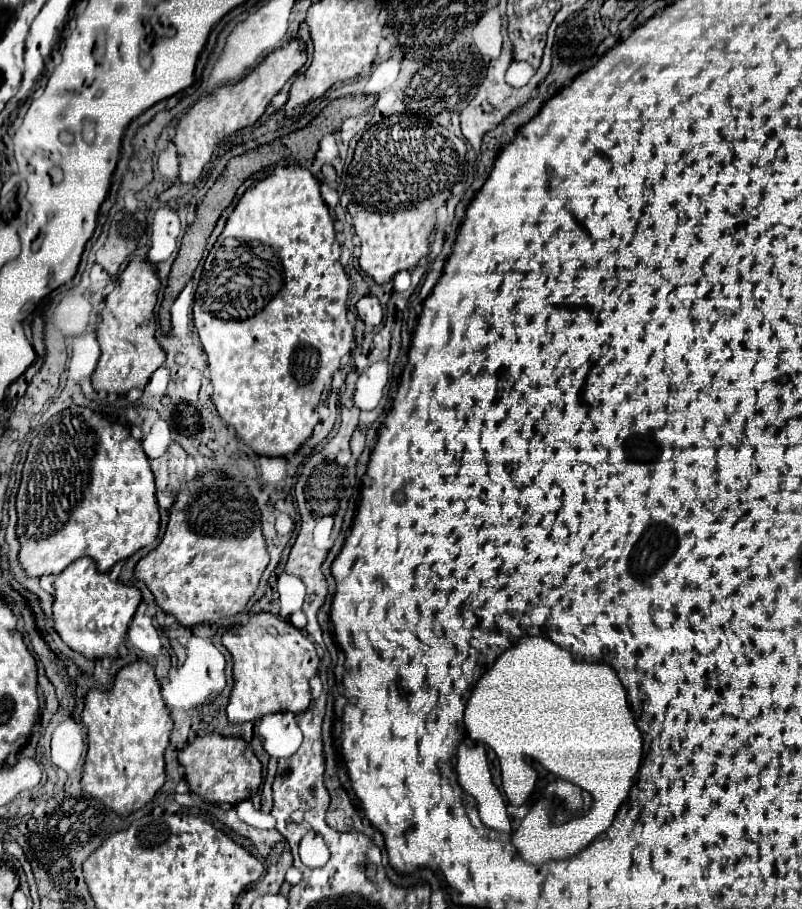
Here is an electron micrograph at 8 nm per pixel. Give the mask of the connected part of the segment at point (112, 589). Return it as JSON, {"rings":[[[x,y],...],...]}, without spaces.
{"rings":[[[87,557],[69,565],[65,573],[59,573],[55,579],[55,603],[53,603],[53,621],[59,637],[85,659],[97,661],[103,657],[117,657],[119,645],[125,641],[127,627],[141,603],[141,593],[137,587],[115,583],[109,575],[99,573],[95,563]]]}

